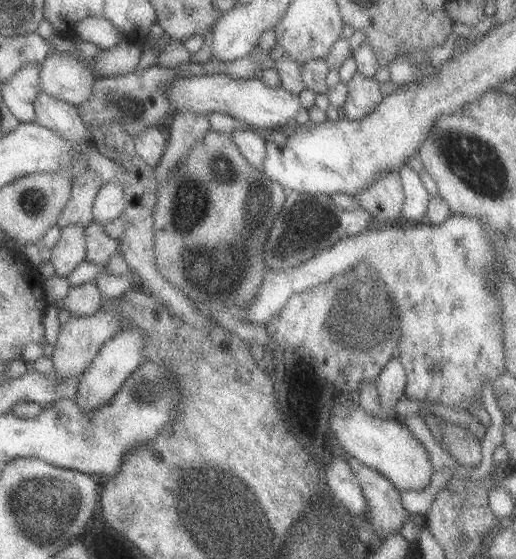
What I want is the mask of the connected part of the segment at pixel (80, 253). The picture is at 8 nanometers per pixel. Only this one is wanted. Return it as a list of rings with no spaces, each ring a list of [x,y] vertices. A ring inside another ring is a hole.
[[[67,225],[59,230],[57,243],[45,254],[54,271],[53,277],[67,277],[85,257],[85,227]]]

